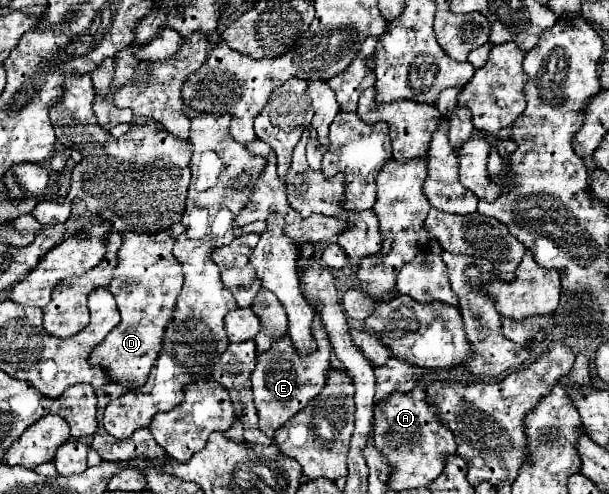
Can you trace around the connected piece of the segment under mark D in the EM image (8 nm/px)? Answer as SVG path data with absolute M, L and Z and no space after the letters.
M176 223L168 231L158 233L122 233L118 265L108 287L110 293L116 295L122 319L118 327L114 327L114 331L110 331L110 335L100 345L96 345L88 357L88 363L92 367L104 369L112 383L124 385L128 389L144 385L150 367L160 353L164 327L172 315L176 295L180 293L184 281L182 267L172 255L172 247L176 237L180 235L180 227L182 223Z

